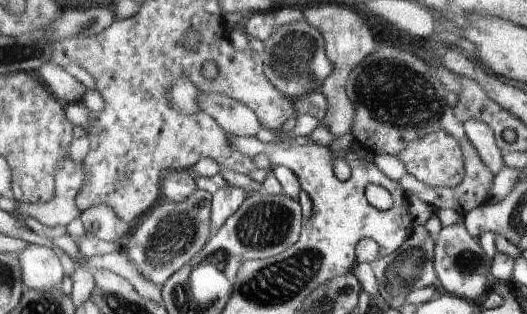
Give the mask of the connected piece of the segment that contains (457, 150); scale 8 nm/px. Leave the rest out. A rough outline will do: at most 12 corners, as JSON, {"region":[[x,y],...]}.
{"region":[[448,130],[418,136],[402,152],[409,174],[433,187],[460,184],[462,144]]}

